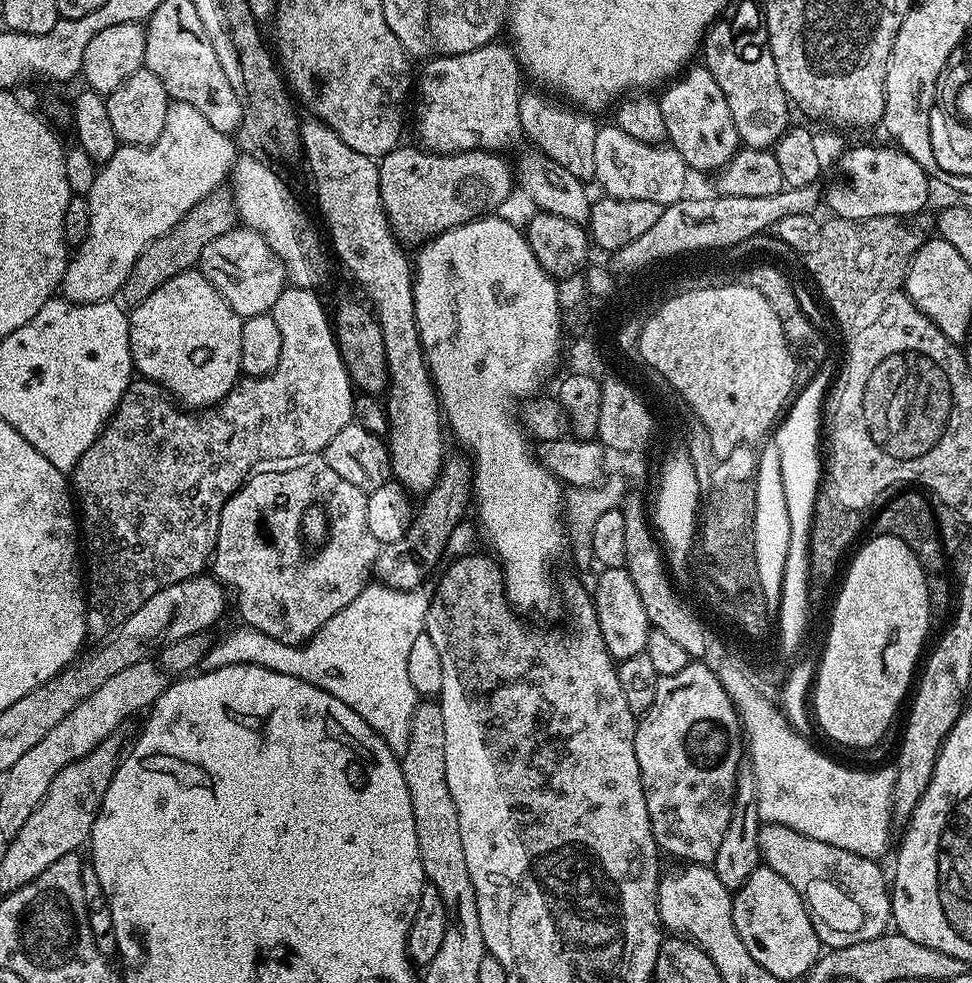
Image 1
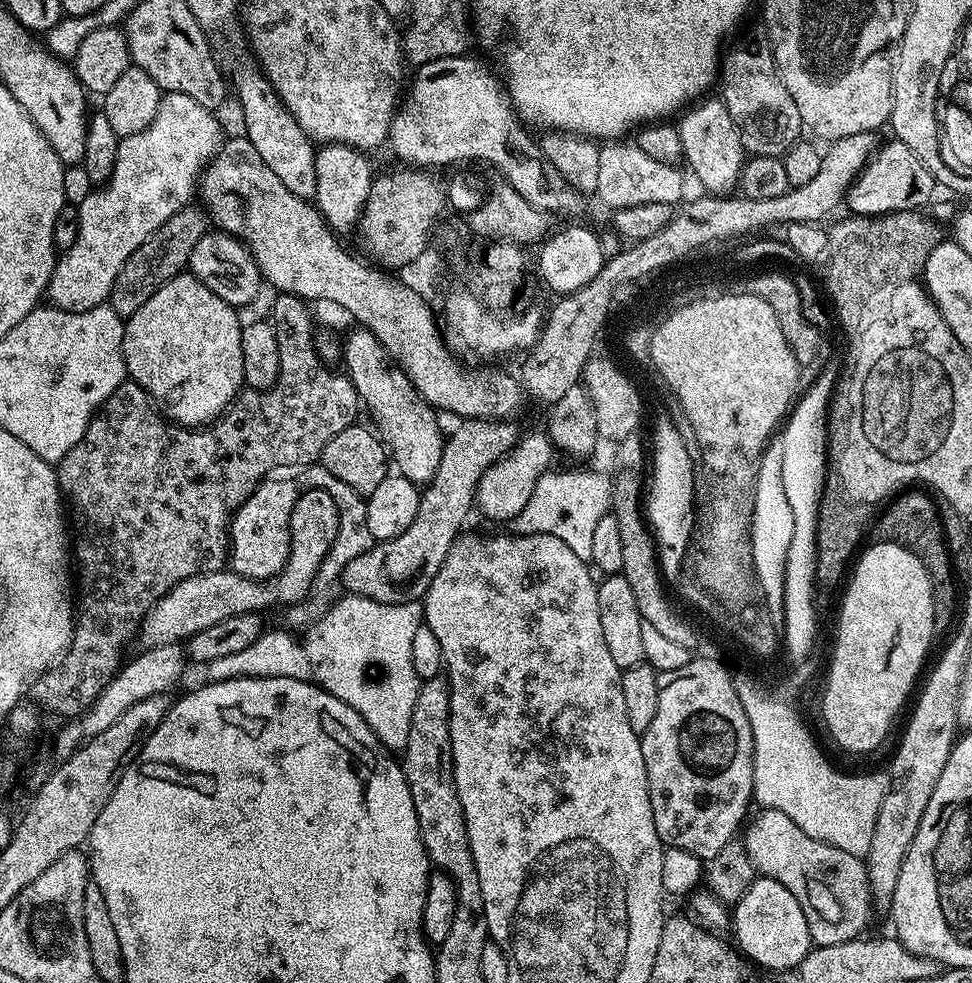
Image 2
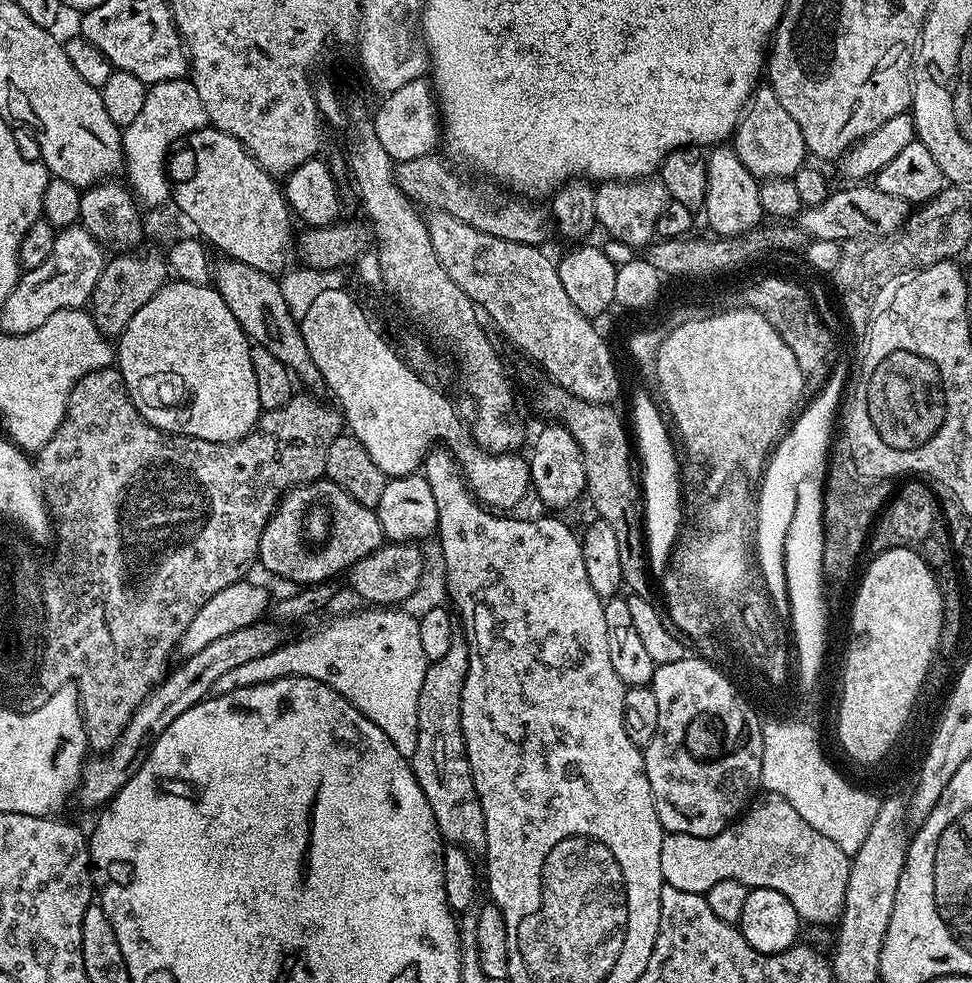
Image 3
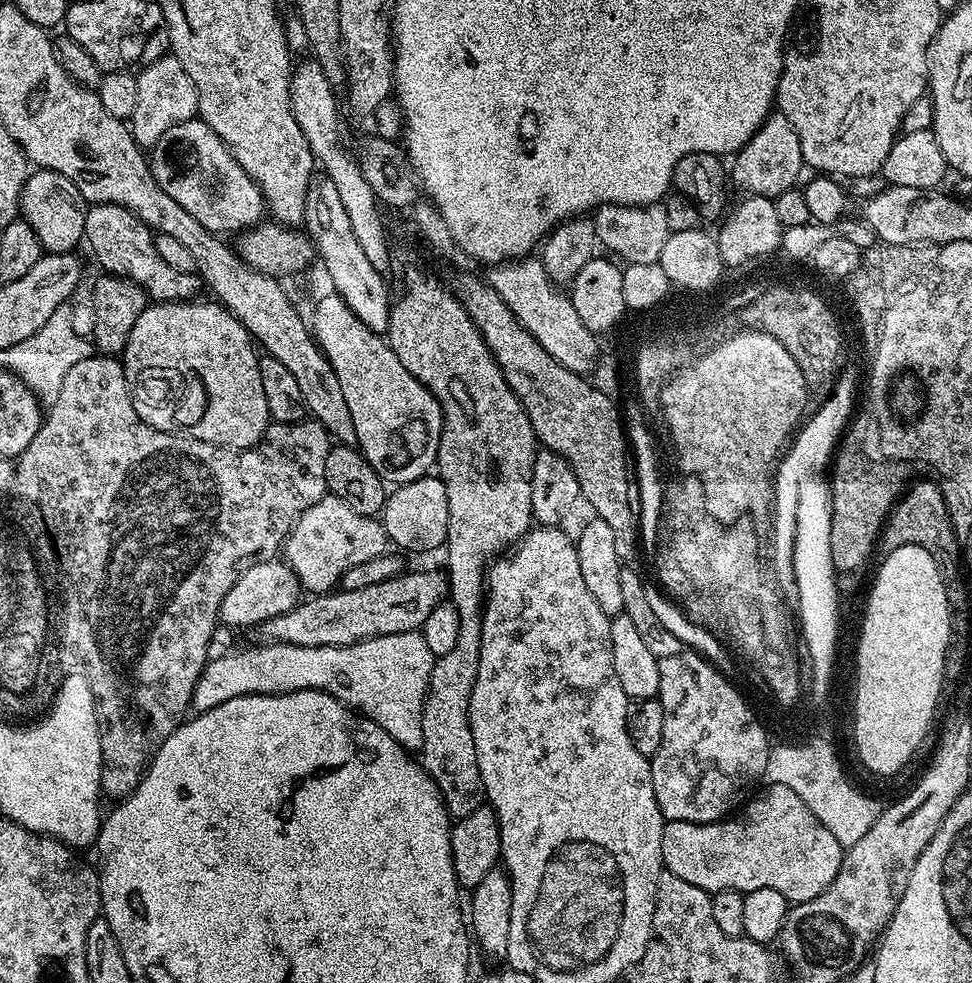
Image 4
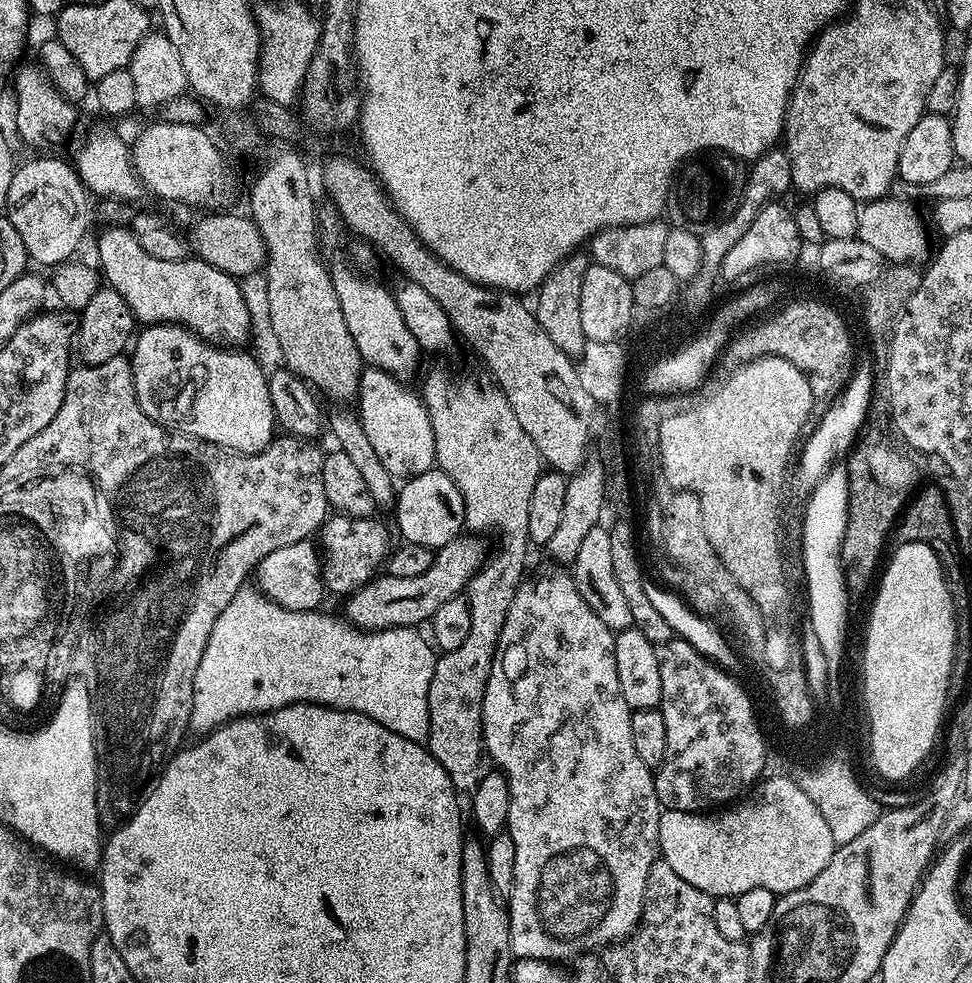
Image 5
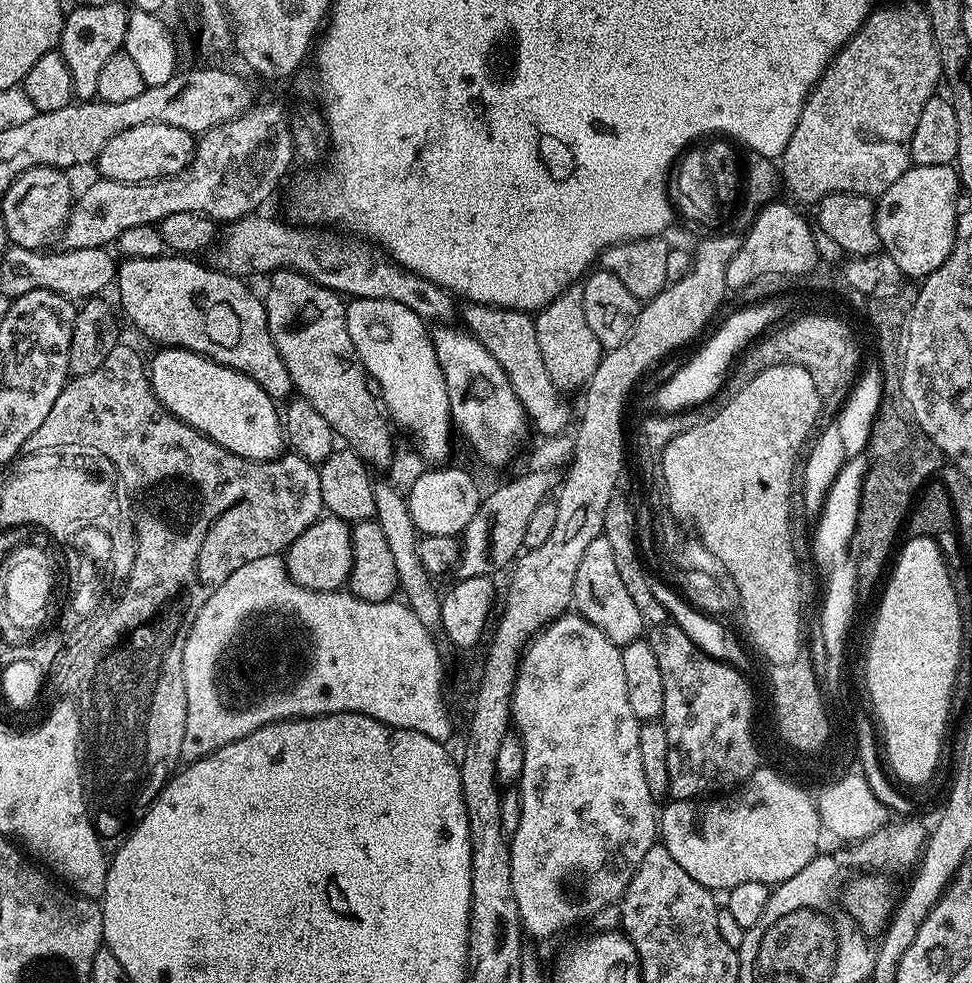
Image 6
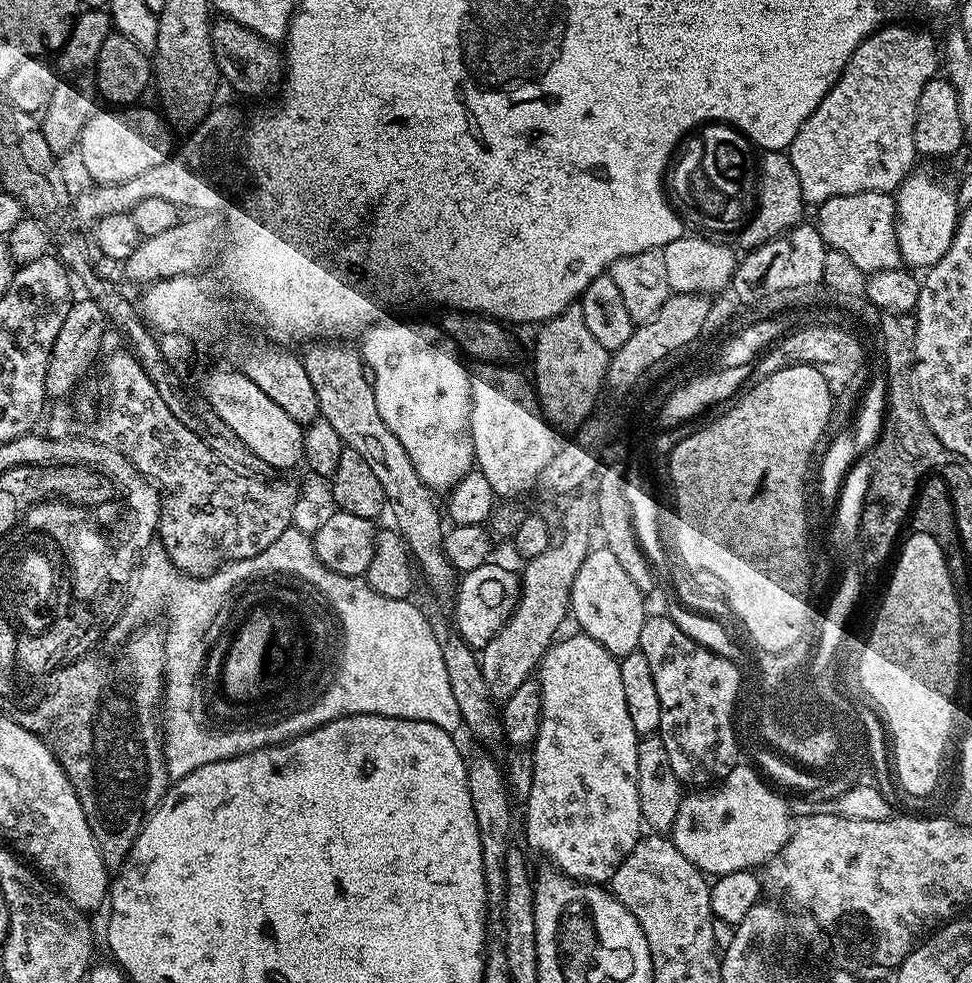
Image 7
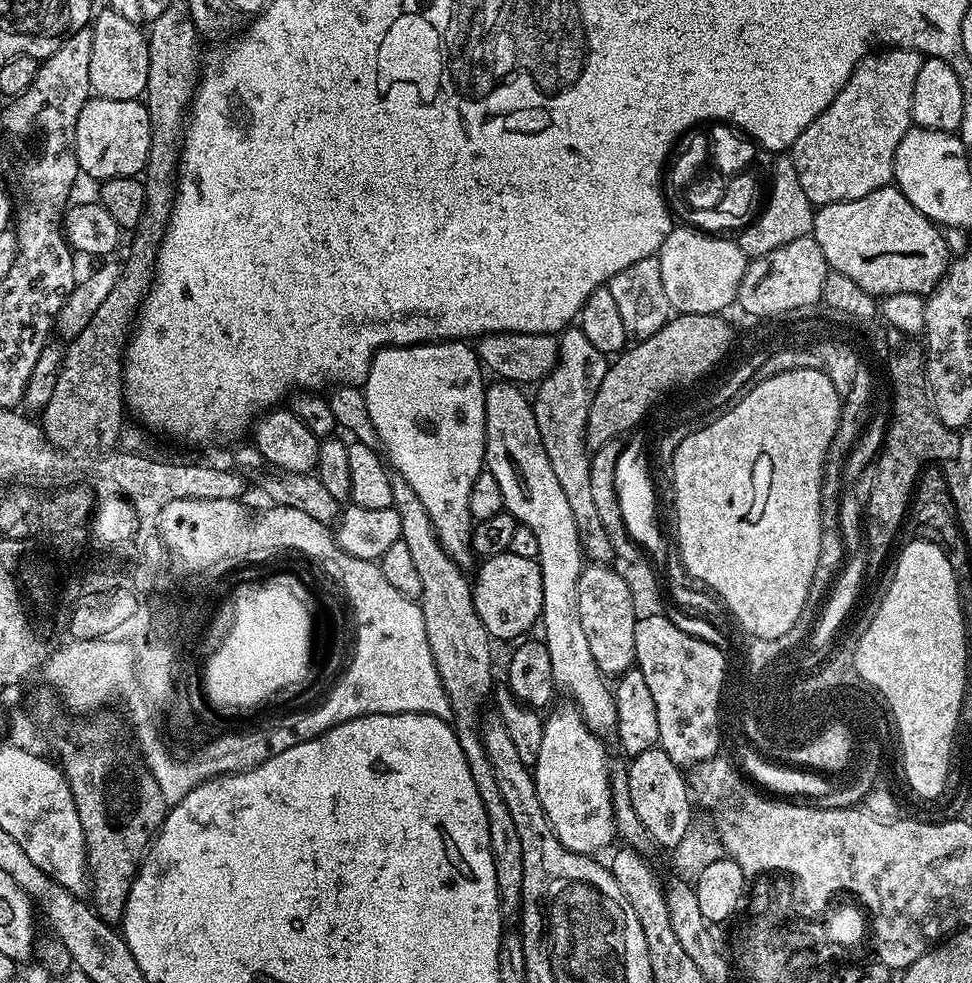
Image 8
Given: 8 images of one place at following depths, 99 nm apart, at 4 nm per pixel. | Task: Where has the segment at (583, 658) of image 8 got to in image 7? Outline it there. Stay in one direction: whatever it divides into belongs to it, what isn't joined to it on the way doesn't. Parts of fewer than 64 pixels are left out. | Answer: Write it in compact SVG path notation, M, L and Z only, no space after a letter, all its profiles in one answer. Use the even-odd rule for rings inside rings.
M480 362L470 372L470 434L474 442L475 467L486 474L486 482L496 491L497 497L520 496L523 492L534 489L540 483L542 470L556 456L558 447L557 433L551 424L544 419L540 411L540 402L536 398L533 381L516 368L508 368L504 362Z

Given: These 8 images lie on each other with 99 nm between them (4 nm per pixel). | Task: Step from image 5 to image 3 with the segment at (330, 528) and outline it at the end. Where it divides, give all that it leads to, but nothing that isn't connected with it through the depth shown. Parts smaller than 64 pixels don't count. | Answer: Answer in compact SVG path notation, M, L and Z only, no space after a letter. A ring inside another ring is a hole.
M321 478L319 480L314 480L310 484L306 484L303 486L297 486L287 492L284 493L281 501L276 506L275 512L272 513L271 518L266 522L266 526L262 530L262 538L260 539L260 555L258 557L258 564L259 567L264 567L266 571L273 572L276 576L285 576L288 580L293 580L294 585L296 586L307 586L307 585L313 585L313 584L320 584L324 581L331 581L333 578L339 577L339 572L342 572L342 574L347 573L349 569L352 567L353 564L358 562L362 558L366 558L367 555L370 555L371 552L378 551L385 543L384 538L384 531L382 530L382 522L378 522L378 518L376 517L376 509L375 508L367 508L366 506L362 506L362 502L358 502L354 498L350 498L350 494L346 494L346 490L342 490L342 486L338 486L330 479L327 478ZM317 502L319 502L321 505L327 506L330 509L331 513L331 524L329 526L329 534L327 538L324 539L323 543L321 543L319 546L316 547L309 547L309 545L306 543L306 537L304 533L304 518L306 509L309 506L315 505Z

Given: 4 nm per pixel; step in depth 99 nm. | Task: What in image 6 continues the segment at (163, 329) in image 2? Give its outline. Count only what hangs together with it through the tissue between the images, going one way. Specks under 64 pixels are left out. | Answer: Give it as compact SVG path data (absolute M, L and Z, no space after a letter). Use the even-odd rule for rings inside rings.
M164 346L157 352L160 353L150 360L148 378L152 381L154 394L182 423L197 428L203 436L209 436L218 446L247 460L272 460L285 451L286 437L277 401L268 396L266 390L258 386L258 382L254 382L238 370L228 368L225 364L214 362L209 356L185 348Z

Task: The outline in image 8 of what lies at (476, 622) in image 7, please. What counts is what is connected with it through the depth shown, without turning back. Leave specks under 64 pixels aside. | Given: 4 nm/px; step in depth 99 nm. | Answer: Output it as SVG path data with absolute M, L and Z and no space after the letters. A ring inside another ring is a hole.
M513 552L489 556L476 572L472 584L474 610L493 641L519 641L540 624L542 614L542 570L536 559L521 558ZM528 632L528 633L527 633ZM520 636L520 637L519 637Z

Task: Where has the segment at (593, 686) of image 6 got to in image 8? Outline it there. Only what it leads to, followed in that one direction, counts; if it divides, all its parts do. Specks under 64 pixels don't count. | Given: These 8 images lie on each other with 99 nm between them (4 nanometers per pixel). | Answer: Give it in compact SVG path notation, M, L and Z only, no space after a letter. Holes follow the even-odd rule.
M557 703L544 720L542 750L538 750L534 765L538 802L542 802L558 842L566 850L592 856L600 854L596 852L603 848L611 849L612 839L615 841L618 836L616 810L612 807L612 772L608 768L605 741L590 731L578 709L563 703Z

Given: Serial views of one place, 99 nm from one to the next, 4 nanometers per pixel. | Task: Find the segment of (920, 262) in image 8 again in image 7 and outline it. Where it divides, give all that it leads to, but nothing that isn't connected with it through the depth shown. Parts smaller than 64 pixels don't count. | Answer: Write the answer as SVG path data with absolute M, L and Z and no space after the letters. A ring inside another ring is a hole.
M863 192L830 198L819 205L814 223L825 245L847 254L865 274L890 270L901 263L896 244L896 201L886 192Z

